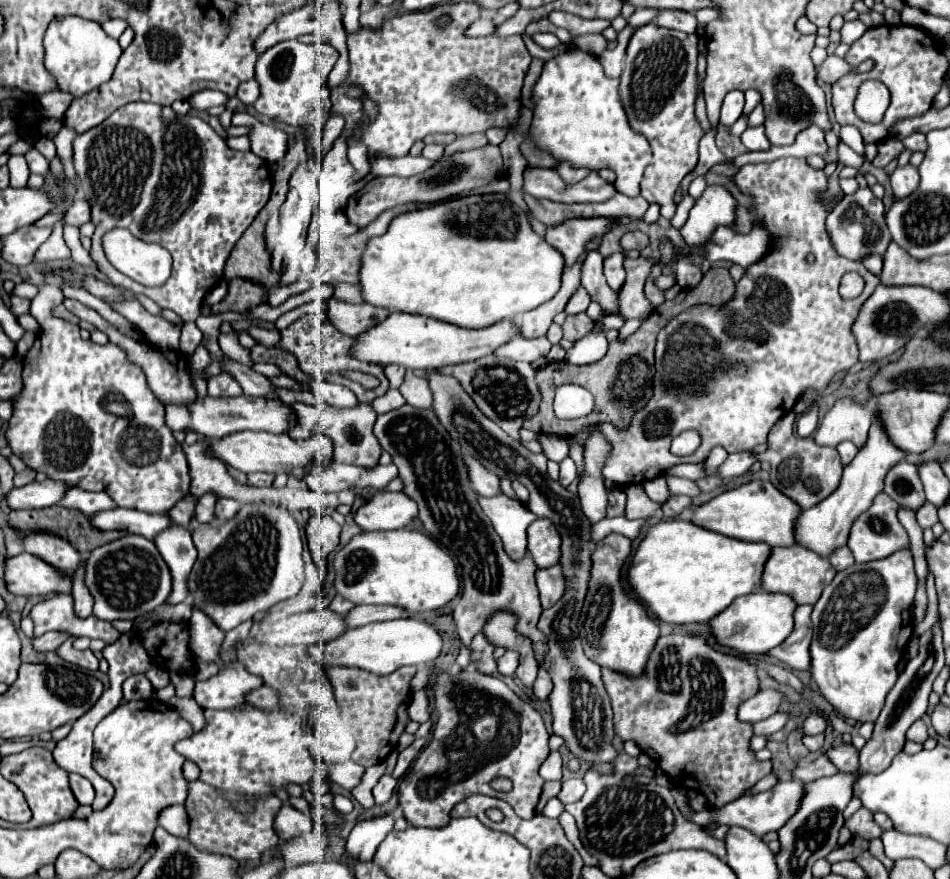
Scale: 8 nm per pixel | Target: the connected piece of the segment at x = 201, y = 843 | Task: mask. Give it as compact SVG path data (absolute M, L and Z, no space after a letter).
M192 781L188 785L188 799L186 799L186 813L190 817L190 833L188 841L206 853L228 855L236 861L259 861L260 857L270 847L274 847L280 839L274 831L274 819L280 811L282 801L278 797L266 797L256 805L256 813L248 817L240 817L226 801L220 801L220 793L202 781Z

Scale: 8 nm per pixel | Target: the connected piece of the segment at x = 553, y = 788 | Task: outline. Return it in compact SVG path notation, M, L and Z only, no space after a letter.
M546 781L542 795L540 795L540 801L538 801L538 809L542 809L550 797L556 797L560 793L560 787L562 787L560 781Z

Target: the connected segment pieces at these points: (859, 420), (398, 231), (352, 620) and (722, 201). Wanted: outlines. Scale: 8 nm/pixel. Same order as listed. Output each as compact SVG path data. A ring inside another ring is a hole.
M840 399L826 413L820 427L814 433L814 441L818 445L838 445L848 439L858 449L862 449L868 441L868 431L872 425L872 409L862 403L854 403L852 399Z
M464 195L394 217L384 235L368 241L362 253L358 287L368 305L424 315L466 329L482 329L550 301L560 289L562 269L560 253L532 231L524 211L508 195Z
M360 605L360 607L354 607L350 609L346 615L344 615L344 621L348 625L348 629L354 629L354 627L362 627L362 625L368 625L368 623L376 623L376 621L388 621L388 619L402 619L406 617L408 613L404 613L404 609L396 609L392 605Z
M706 187L702 197L690 209L690 217L680 229L680 235L688 245L702 245L708 241L708 235L712 235L716 225L732 227L734 207L736 201L724 187Z

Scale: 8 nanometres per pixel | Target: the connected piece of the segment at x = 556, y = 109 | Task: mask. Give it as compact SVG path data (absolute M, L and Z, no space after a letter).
M580 49L560 53L544 63L542 75L538 77L536 85L532 87L532 101L534 101L534 119L530 125L530 137L536 141L536 147L550 153L556 161L572 165L572 169L612 169L616 173L616 189L618 193L624 193L628 197L640 195L640 181L644 175L644 169L650 165L652 149L646 137L632 131L624 105L620 101L618 91L618 79L610 79L604 75L604 67L600 61L584 53Z

